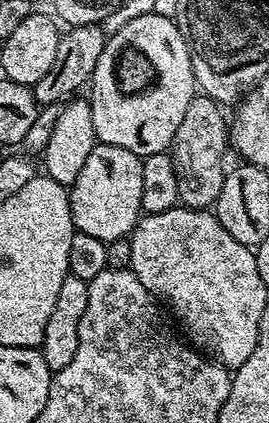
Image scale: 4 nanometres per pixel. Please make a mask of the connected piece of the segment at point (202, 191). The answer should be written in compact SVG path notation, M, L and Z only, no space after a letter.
M195 94L184 112L184 121L180 121L180 129L176 129L168 154L176 165L176 183L180 185L178 201L181 206L210 209L220 197L228 170L228 119L222 116L222 111L223 108L207 95Z

